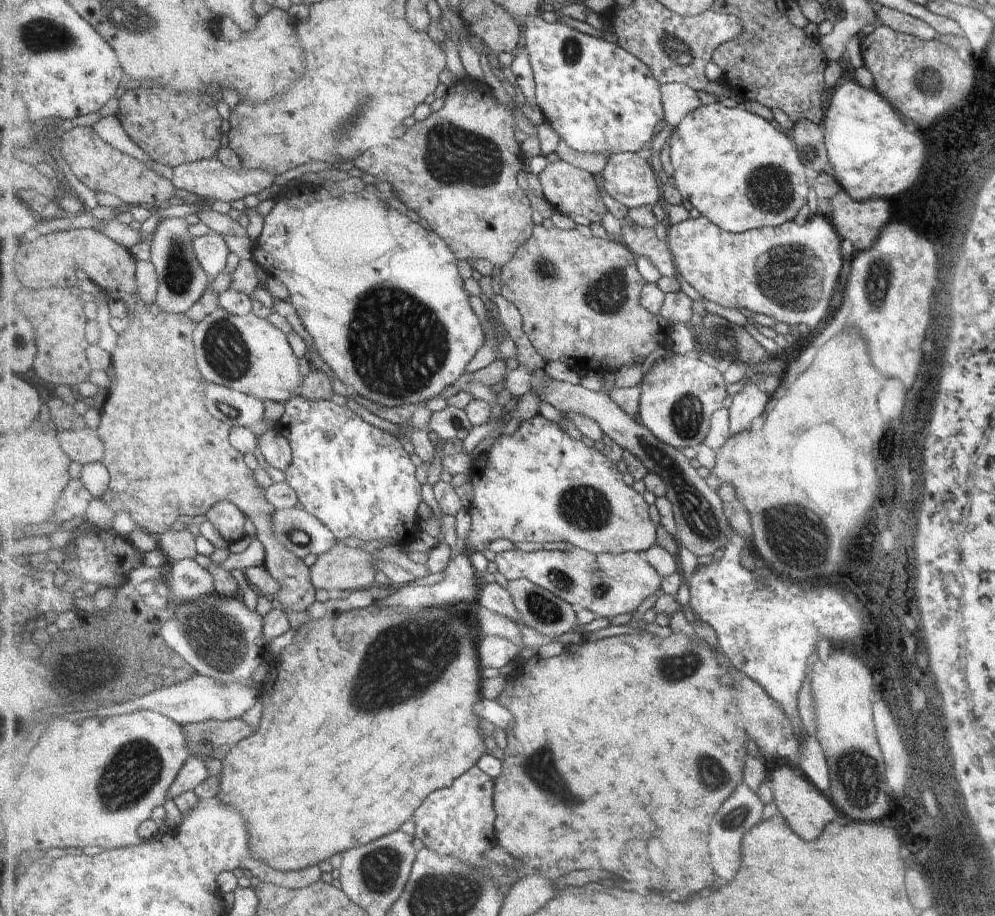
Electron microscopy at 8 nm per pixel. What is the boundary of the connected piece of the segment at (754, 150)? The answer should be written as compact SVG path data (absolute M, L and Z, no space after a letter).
M719 102L702 105L674 129L670 141L670 160L677 188L683 198L723 230L744 233L751 229L775 227L795 220L797 210L811 192L805 180L805 168L799 162L795 141L779 130L774 121L747 112L743 106L728 108Z

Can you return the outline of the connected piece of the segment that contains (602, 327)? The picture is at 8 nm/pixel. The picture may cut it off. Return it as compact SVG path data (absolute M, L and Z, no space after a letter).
M536 225L531 239L527 240L523 246L519 246L518 253L515 254L513 260L507 262L501 269L500 281L502 289L500 290L500 294L514 306L517 306L517 309L521 312L524 319L524 330L527 338L531 340L531 344L543 356L546 363L572 358L573 362L577 360L596 360L601 362L604 367L635 366L635 364L641 366L645 358L651 352L657 350L657 348L670 351L673 348L672 333L674 326L671 325L671 322L665 316L653 314L653 312L647 310L642 304L643 286L646 286L648 283L641 275L641 272L639 272L638 258L629 247L625 244L614 242L611 237L597 238L596 236L591 236L591 238L587 238L576 229L559 230L557 228L551 228L547 230L545 226Z

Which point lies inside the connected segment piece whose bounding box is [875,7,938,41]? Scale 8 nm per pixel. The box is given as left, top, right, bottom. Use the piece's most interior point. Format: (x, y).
(895, 20)

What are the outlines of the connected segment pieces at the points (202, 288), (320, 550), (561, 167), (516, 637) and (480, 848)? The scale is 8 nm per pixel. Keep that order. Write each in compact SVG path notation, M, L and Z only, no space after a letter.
M183 218L161 219L152 242L152 264L158 278L156 302L167 314L187 313L207 292L212 278L201 268L189 234L191 224Z
M299 508L276 509L271 514L271 524L274 527L275 538L287 550L294 552L301 560L312 554L315 558L328 553L337 545L337 538L317 519Z
M560 159L558 162L549 163L540 173L544 198L553 204L553 207L565 217L577 215L585 217L593 224L601 224L605 216L610 213L603 202L601 192L595 184L595 178L577 166Z
M480 604L476 618L479 621L480 629L483 630L485 636L493 635L499 638L510 640L517 646L524 648L523 638L521 632L517 628L517 624L513 622L512 618L503 616L495 611L489 610Z
M475 765L469 772L457 778L453 786L431 793L415 811L411 821L416 824L415 837L427 848L440 855L457 857L475 869L487 869L506 896L510 888L521 878L517 878L506 867L487 861L488 850L497 844L495 823L498 813L494 807L494 779Z

